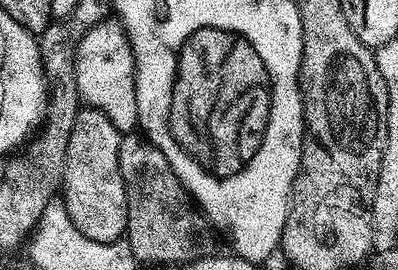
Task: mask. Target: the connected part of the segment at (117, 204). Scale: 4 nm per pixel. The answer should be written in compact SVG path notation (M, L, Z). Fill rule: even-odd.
M84 105L74 117L74 127L70 129L70 139L66 141L62 160L62 202L70 221L74 221L74 225L78 225L78 230L86 233L90 241L113 243L128 229L128 194L124 188L122 173L118 169L121 138L122 133L110 121L110 117L106 117L106 113Z

